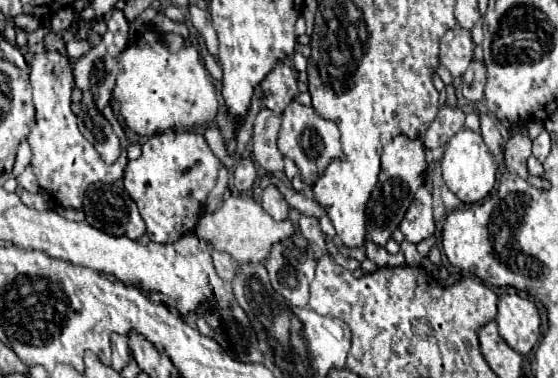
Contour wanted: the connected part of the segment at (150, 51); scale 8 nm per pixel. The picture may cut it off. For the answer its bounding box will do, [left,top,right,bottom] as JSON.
[113,26,217,137]

